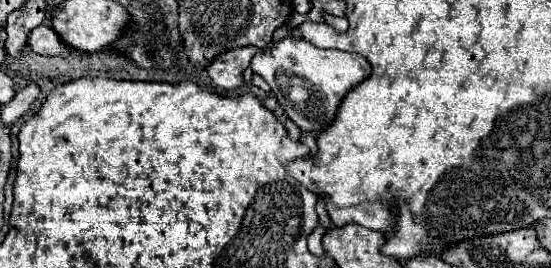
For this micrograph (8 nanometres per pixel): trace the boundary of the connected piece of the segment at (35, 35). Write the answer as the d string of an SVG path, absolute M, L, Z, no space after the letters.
M42 24L42 26L34 28L34 30L30 30L26 42L28 42L28 46L36 54L44 54L44 56L74 54L74 50L70 50L66 44L62 44L62 40L58 38L58 34L48 24Z

